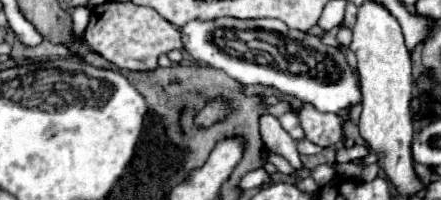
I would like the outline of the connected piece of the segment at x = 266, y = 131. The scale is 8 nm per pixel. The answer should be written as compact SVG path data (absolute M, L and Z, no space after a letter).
M273 115L261 117L261 139L271 153L285 157L293 165L293 169L303 169L295 141L287 135L287 131L279 125L279 121Z

